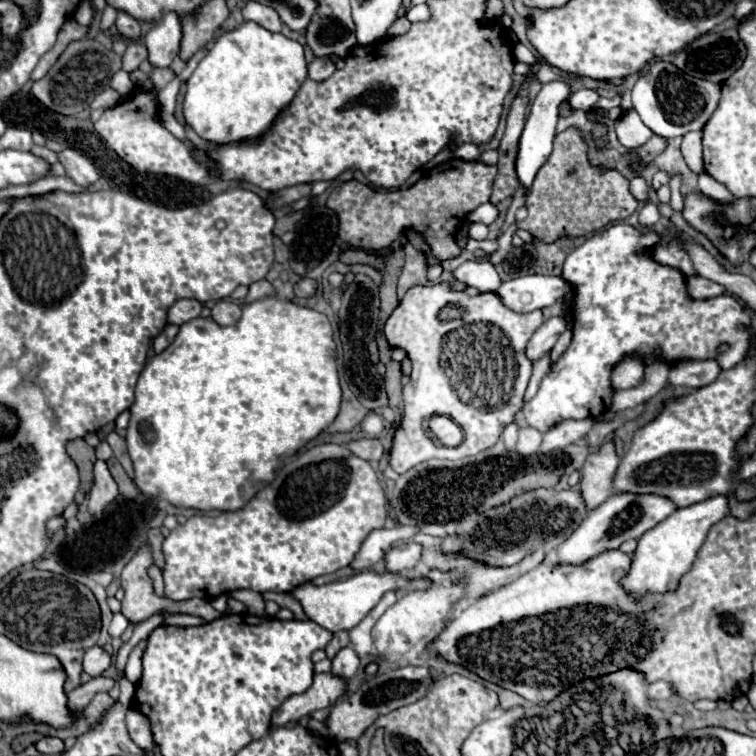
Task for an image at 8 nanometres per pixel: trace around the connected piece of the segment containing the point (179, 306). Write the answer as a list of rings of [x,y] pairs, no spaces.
[[[180,299],[176,301],[170,311],[168,311],[168,323],[176,323],[176,325],[182,325],[190,319],[196,319],[200,315],[200,301],[196,299]]]

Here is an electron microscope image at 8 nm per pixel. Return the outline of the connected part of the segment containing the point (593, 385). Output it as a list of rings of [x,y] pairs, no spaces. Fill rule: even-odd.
[[[618,223],[598,231],[566,257],[562,277],[574,283],[574,337],[570,347],[554,361],[550,371],[540,381],[538,393],[522,409],[530,427],[546,433],[566,419],[586,419],[588,415],[598,417],[600,413],[608,411],[614,395],[610,387],[610,371],[620,359],[632,355],[632,351],[644,361],[650,361],[652,353],[658,353],[660,359],[668,363],[678,363],[682,359],[714,359],[722,369],[730,369],[744,359],[750,347],[750,331],[742,331],[738,323],[752,327],[748,311],[732,295],[720,295],[706,301],[690,299],[686,295],[684,275],[678,269],[664,267],[652,259],[648,249],[652,249],[658,241],[660,237],[650,229],[634,229]],[[720,345],[728,345],[728,349],[720,353]]]

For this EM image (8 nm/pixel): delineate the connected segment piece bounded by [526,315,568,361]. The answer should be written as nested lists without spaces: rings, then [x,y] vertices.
[[[550,317],[546,319],[532,335],[530,343],[528,343],[528,349],[526,349],[526,355],[536,361],[538,357],[542,357],[546,351],[550,351],[556,343],[556,339],[566,331],[568,327],[568,321],[564,317]]]

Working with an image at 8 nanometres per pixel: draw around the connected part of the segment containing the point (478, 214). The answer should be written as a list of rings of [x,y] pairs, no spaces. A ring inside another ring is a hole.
[[[484,203],[480,205],[476,211],[472,211],[472,215],[468,215],[468,221],[474,221],[474,223],[484,223],[484,225],[490,225],[498,219],[500,211],[496,205],[492,203]]]

